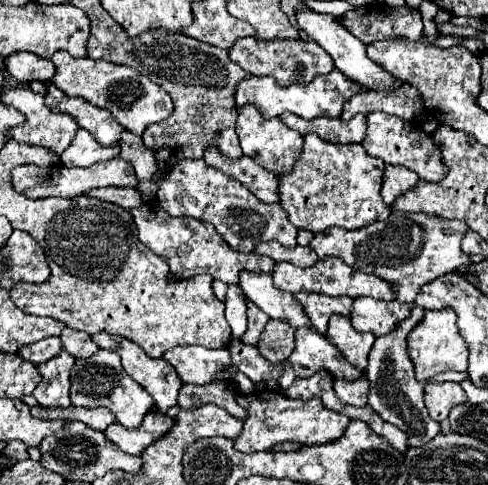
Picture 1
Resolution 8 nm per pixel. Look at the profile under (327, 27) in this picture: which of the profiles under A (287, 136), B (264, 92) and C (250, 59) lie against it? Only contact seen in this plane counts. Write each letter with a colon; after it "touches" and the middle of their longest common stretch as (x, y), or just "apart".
A: apart
B: touches (351, 78)
C: touches (324, 50)

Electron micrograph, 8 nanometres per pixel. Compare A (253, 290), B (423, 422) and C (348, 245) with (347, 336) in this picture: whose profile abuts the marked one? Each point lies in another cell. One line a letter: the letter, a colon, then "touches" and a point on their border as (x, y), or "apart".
A: apart
B: touches (369, 353)
C: apart

